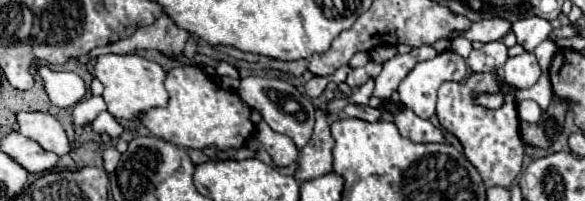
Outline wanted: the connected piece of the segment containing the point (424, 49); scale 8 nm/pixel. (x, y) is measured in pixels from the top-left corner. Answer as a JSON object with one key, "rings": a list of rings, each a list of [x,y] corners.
{"rings":[[[422,45],[418,49],[412,49],[410,53],[404,55],[394,55],[392,59],[388,59],[382,65],[382,73],[376,77],[376,89],[374,89],[374,97],[380,99],[390,99],[390,95],[398,89],[400,81],[414,69],[414,65],[418,61],[426,61],[426,59],[434,59],[438,55],[438,51],[432,45]]]}

